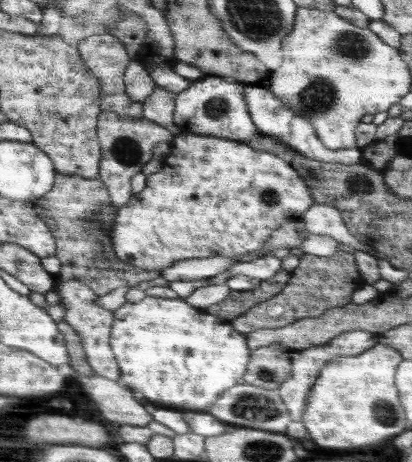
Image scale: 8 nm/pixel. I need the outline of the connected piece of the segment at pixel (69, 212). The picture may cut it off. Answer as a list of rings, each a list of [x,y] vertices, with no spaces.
[[[57,174],[52,189],[32,202],[37,216],[54,236],[55,256],[61,263],[57,276],[60,280],[80,280],[99,297],[117,287],[134,286],[160,277],[162,271],[159,269],[142,269],[122,261],[114,253],[110,230],[95,223],[99,218],[99,211],[111,204],[109,191],[99,177],[84,179],[80,176]]]

